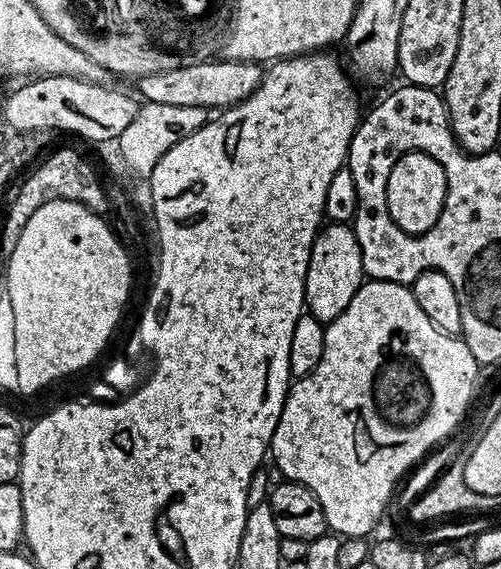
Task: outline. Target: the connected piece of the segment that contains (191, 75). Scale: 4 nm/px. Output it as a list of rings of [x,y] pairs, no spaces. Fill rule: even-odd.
[[[212,58],[199,65],[183,65],[179,69],[145,73],[137,80],[140,92],[138,95],[148,104],[201,106],[208,110],[222,110],[230,108],[232,104],[239,104],[246,96],[255,91],[263,74],[264,69],[258,63],[250,60]]]

